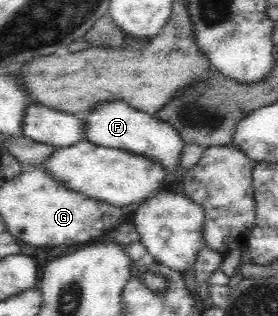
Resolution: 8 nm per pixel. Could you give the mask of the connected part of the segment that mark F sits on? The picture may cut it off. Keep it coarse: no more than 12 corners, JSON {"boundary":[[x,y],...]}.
{"boundary":[[123,101],[91,109],[86,140],[143,155],[171,176],[185,141]]}

